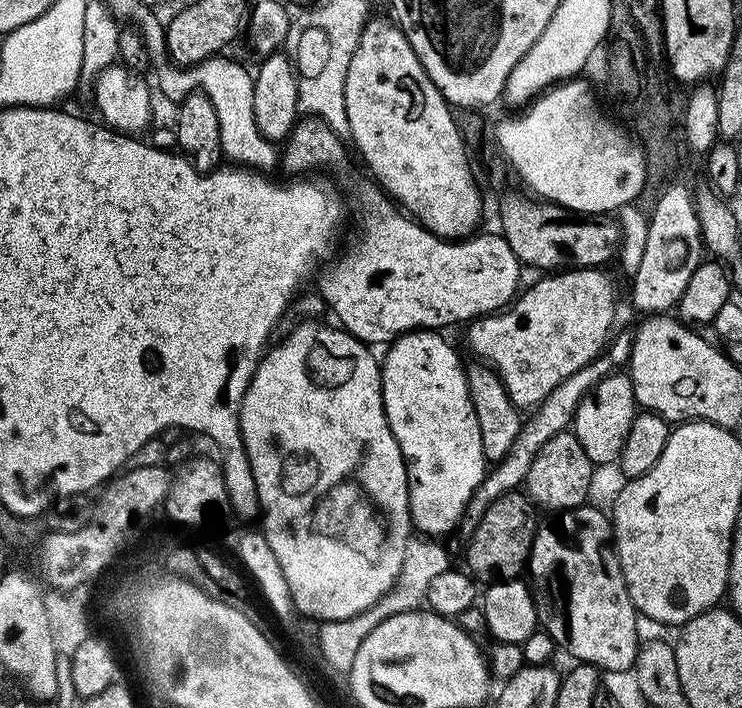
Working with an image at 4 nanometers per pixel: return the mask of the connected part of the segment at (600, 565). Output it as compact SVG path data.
M585 506L583 508L572 508L569 512L562 512L551 517L549 524L541 523L536 532L535 542L532 544L532 558L530 561L530 576L536 579L534 588L541 597L548 596L548 632L557 640L558 643L564 644L568 640L568 648L572 651L573 661L592 664L596 668L603 670L605 673L610 671L630 671L636 666L636 653L640 650L641 641L636 640L636 620L638 613L636 607L632 605L630 594L626 590L626 582L622 574L620 559L616 553L616 542L612 530L612 521L599 508Z

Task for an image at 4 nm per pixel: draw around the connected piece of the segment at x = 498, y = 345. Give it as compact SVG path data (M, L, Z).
M603 267L570 268L545 275L548 276L545 280L529 288L527 285L507 308L490 316L481 316L467 325L468 344L476 355L473 357L496 372L518 409L535 409L554 386L566 382L570 374L582 370L605 351L613 335L612 323L616 320L616 284L611 274L604 271L608 270Z

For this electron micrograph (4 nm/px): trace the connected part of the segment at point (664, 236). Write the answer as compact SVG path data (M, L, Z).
M672 184L653 206L648 219L646 251L637 272L630 276L632 304L641 314L667 313L679 305L690 274L702 263L702 241L699 220L695 212L693 189L684 184Z

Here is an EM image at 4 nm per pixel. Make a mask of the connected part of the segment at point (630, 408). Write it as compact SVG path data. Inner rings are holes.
M605 376L604 381L578 406L574 421L578 442L582 442L582 450L586 450L586 458L590 458L592 465L614 464L619 461L626 434L630 434L632 420L637 415L638 405L630 376Z

